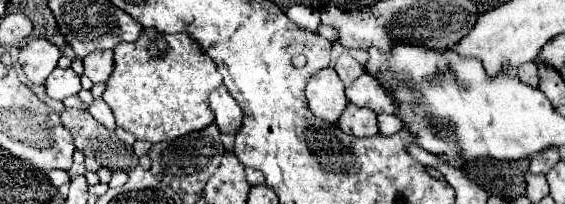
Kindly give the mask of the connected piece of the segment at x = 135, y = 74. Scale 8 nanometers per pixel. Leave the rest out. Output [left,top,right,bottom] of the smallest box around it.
[103,28,221,144]

